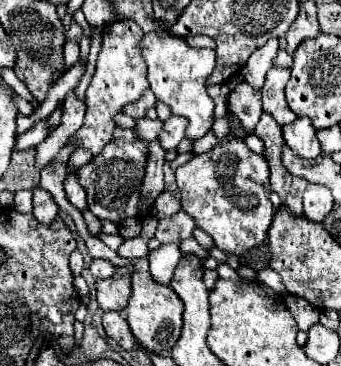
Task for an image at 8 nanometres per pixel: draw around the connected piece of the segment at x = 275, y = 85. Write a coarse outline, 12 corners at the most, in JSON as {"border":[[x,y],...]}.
{"border":[[271,68],[263,84],[263,110],[279,126],[297,116],[285,100],[289,68]]}

